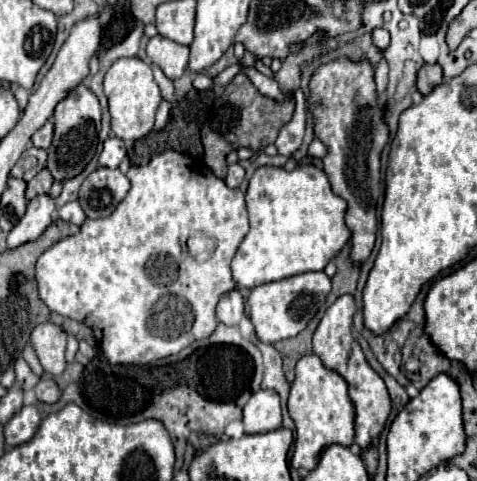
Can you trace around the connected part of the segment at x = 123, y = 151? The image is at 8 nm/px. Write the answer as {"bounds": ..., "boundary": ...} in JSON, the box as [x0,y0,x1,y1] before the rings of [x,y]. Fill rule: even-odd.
{"bounds":[98,137,128,167],"boundary":[[[108,137],[108,139],[104,141],[104,151],[102,151],[98,163],[104,165],[104,167],[110,167],[110,165],[118,167],[118,165],[126,159],[126,155],[128,155],[126,141],[122,141],[122,139],[118,139],[118,137]]]}

